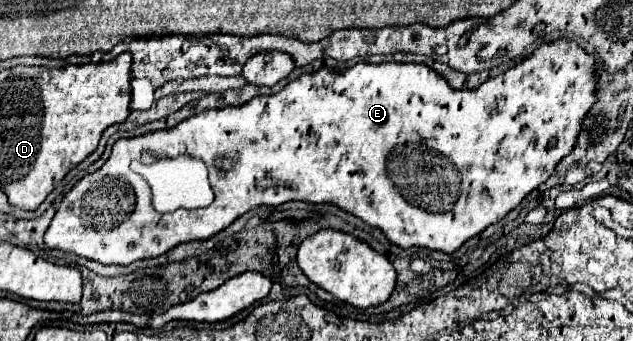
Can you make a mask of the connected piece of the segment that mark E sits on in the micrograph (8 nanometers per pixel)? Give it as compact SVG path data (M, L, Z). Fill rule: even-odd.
M559 38L555 42L543 42L529 58L515 64L507 72L503 72L495 78L489 78L487 82L483 82L475 90L453 90L445 82L445 78L441 78L433 68L429 68L425 64L397 64L397 62L365 64L365 62L361 62L361 64L355 64L355 66L347 68L345 72L337 72L337 70L331 70L331 68L321 68L313 74L299 76L297 80L289 82L277 94L255 96L253 100L249 100L243 106L237 106L237 108L227 106L227 108L221 108L221 110L201 112L197 116L191 116L191 118L179 122L177 126L173 126L169 130L149 132L149 134L143 134L143 136L117 140L113 144L113 152L111 152L109 160L103 164L103 168L97 170L95 174L89 174L83 180L79 180L69 190L69 194L65 194L59 210L55 212L55 218L49 226L49 230L45 232L45 244L49 248L59 248L59 250L65 250L65 252L73 252L77 256L83 256L83 258L89 258L89 260L95 260L95 262L101 262L101 264L123 264L125 266L125 264L131 264L135 260L161 256L161 254L169 252L171 248L175 248L177 244L183 244L183 242L207 240L207 238L215 236L217 232L225 230L233 220L237 220L239 216L243 216L251 208L279 206L279 204L289 202L289 200L303 200L303 202L311 202L311 204L321 204L321 202L335 204L341 210L351 212L353 216L361 218L369 226L379 228L393 244L397 244L401 248L425 246L429 250L441 250L441 252L453 254L463 242L481 234L489 224L495 224L501 218L505 218L529 192L539 188L551 176L555 166L573 150L573 146L577 142L577 136L579 136L579 130L583 126L583 118L587 116L587 112L595 104L595 98L597 98L595 60L593 60L591 54L587 54L583 48L579 48L577 42L567 40L567 38ZM179 154L197 156L207 164L211 188L215 192L215 200L207 208L195 208L195 210L179 208L175 212L157 214L157 210L151 204L149 186L141 186L139 176L129 168L129 164L133 160L155 162L159 158L175 158Z

